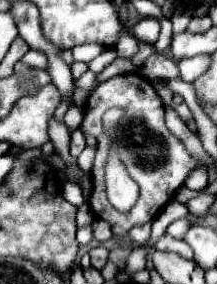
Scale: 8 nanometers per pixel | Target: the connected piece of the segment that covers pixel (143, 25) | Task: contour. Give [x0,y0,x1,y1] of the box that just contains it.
[128,17,160,45]

